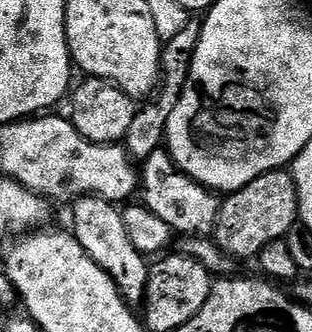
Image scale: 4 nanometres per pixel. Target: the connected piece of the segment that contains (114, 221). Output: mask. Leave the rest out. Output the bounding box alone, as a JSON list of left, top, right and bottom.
[70,196,149,305]

